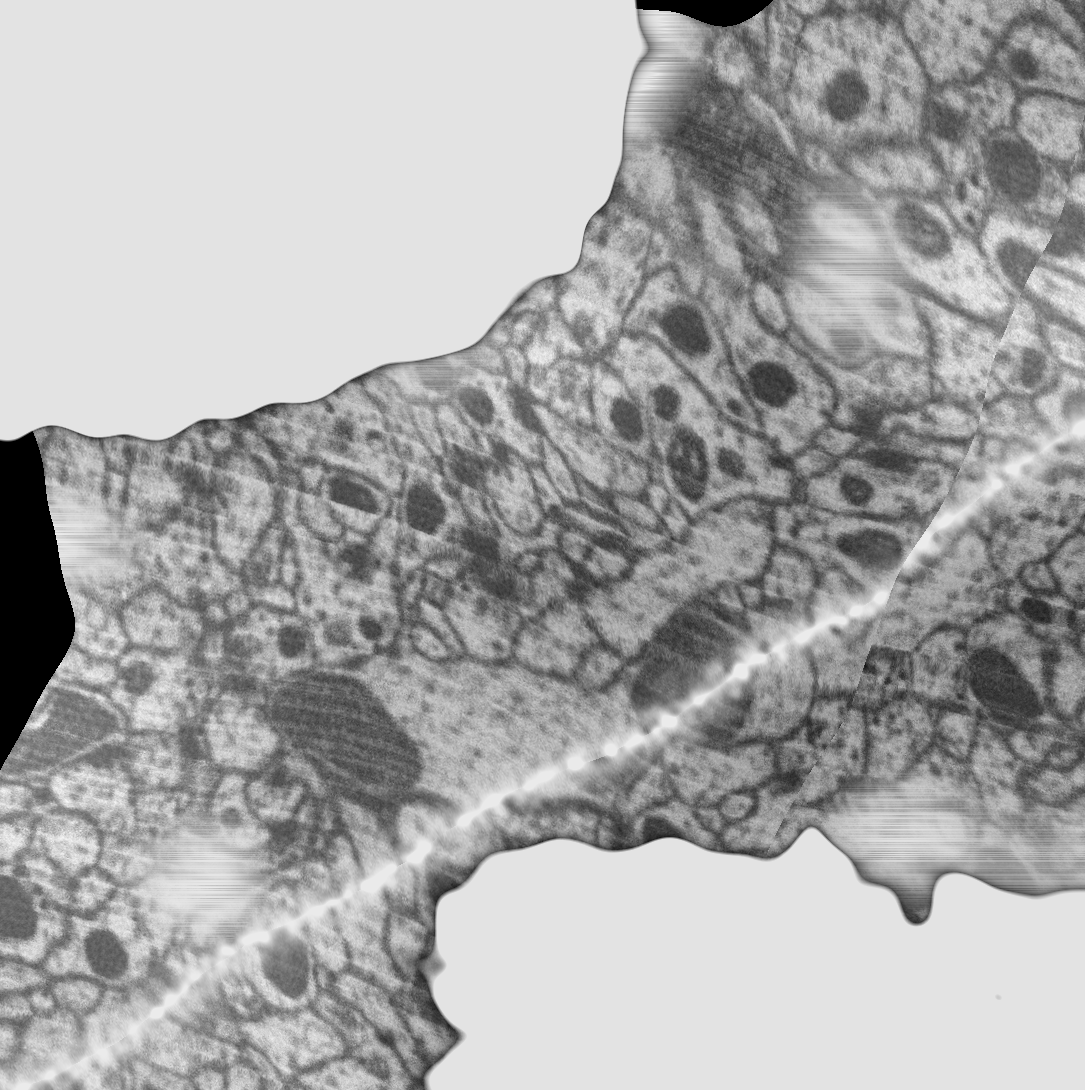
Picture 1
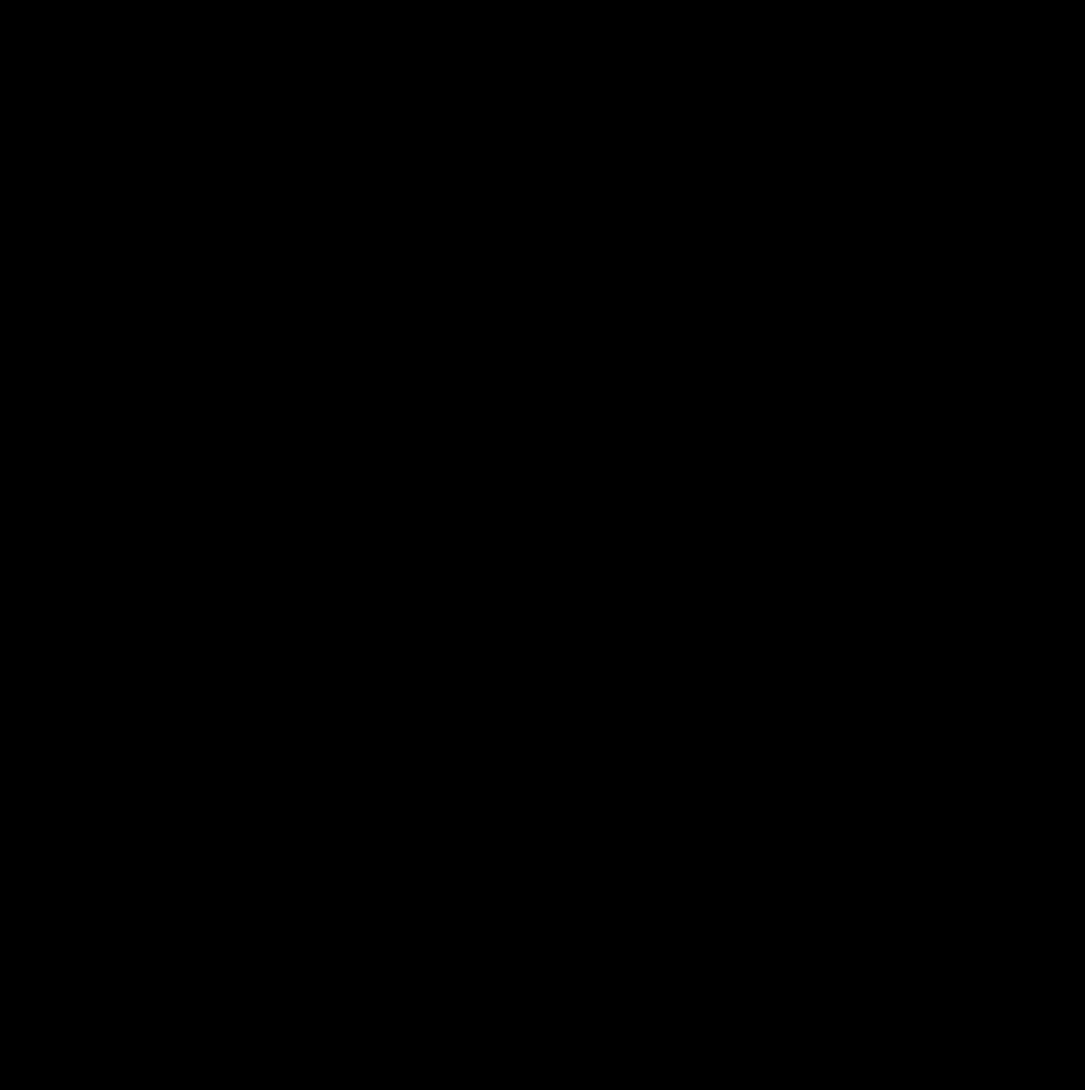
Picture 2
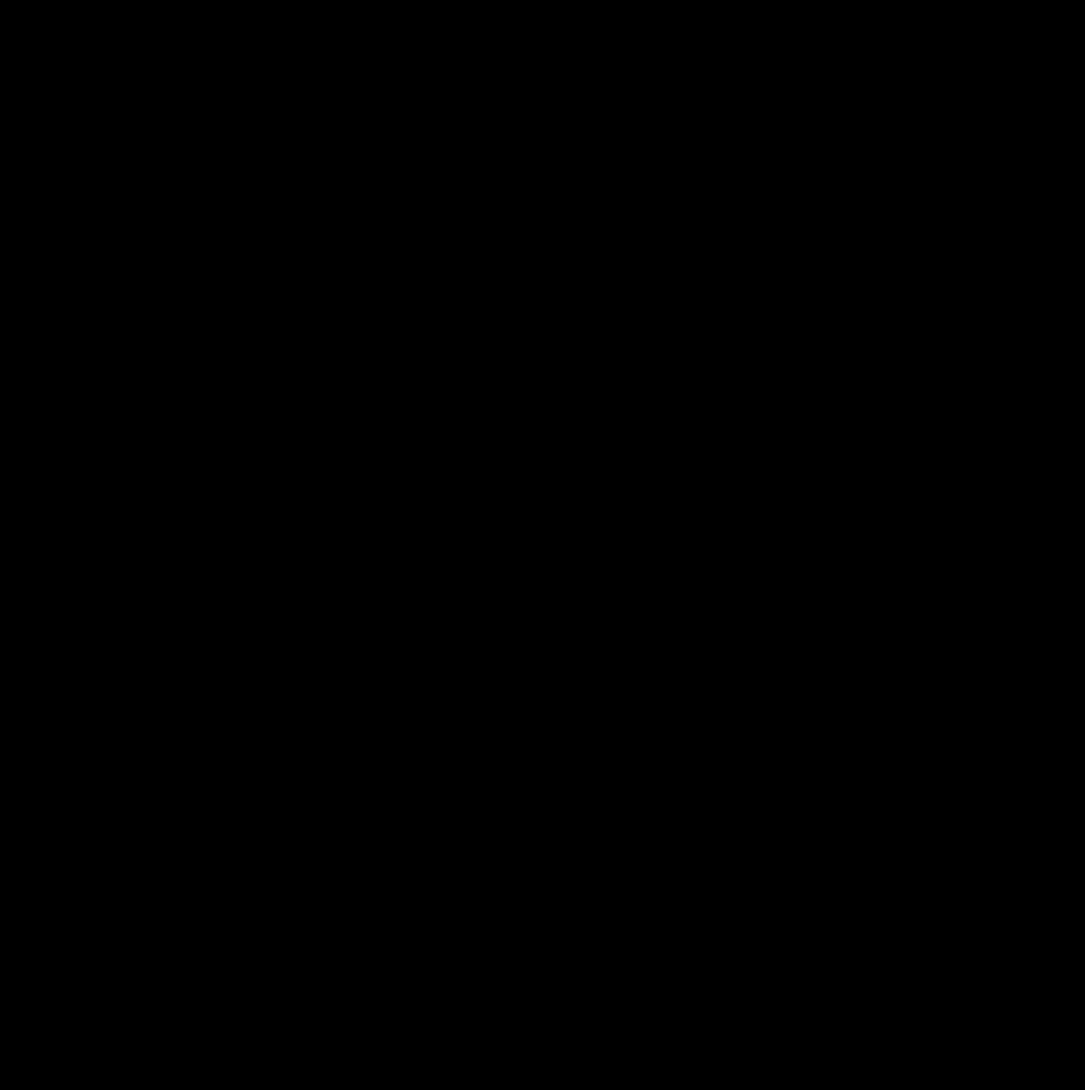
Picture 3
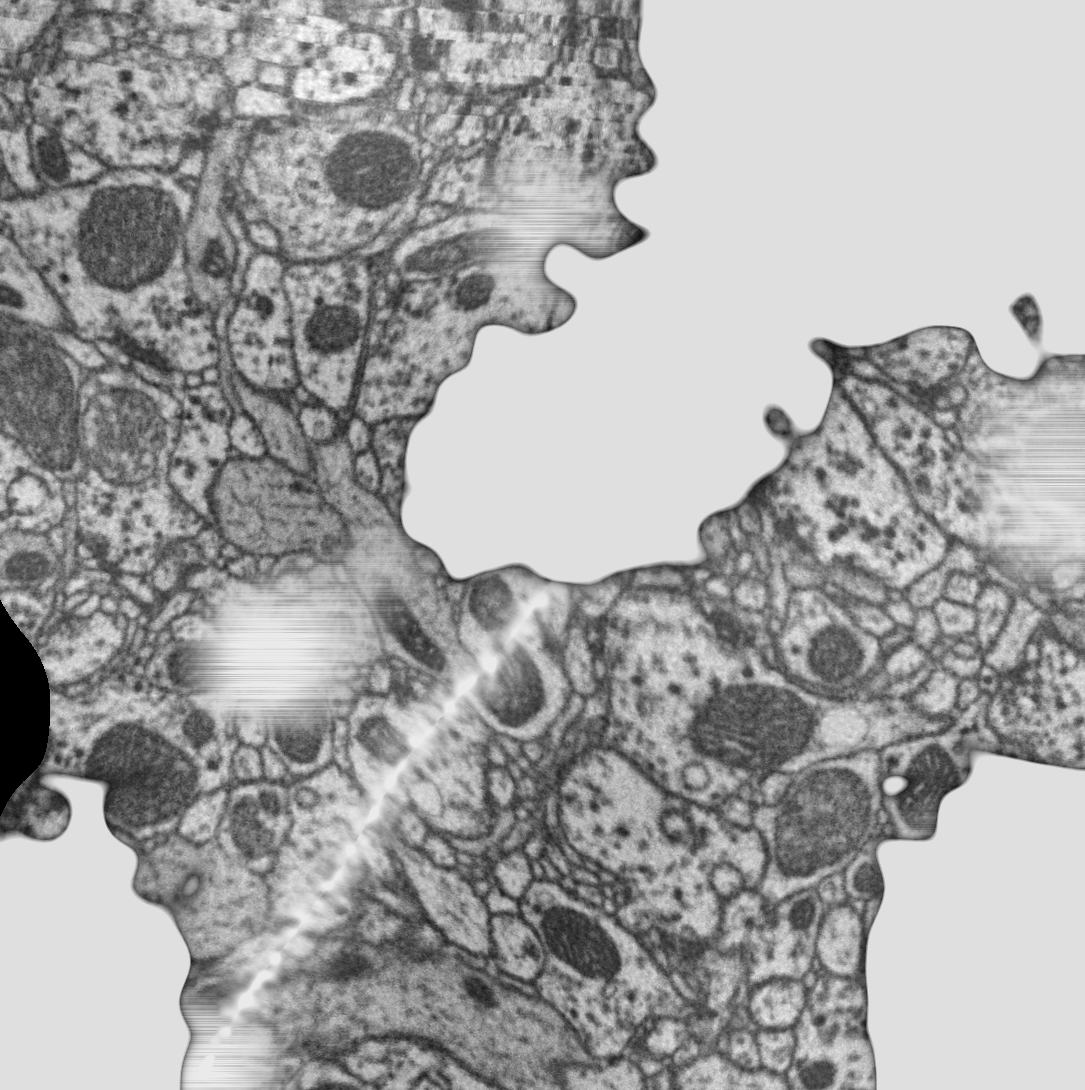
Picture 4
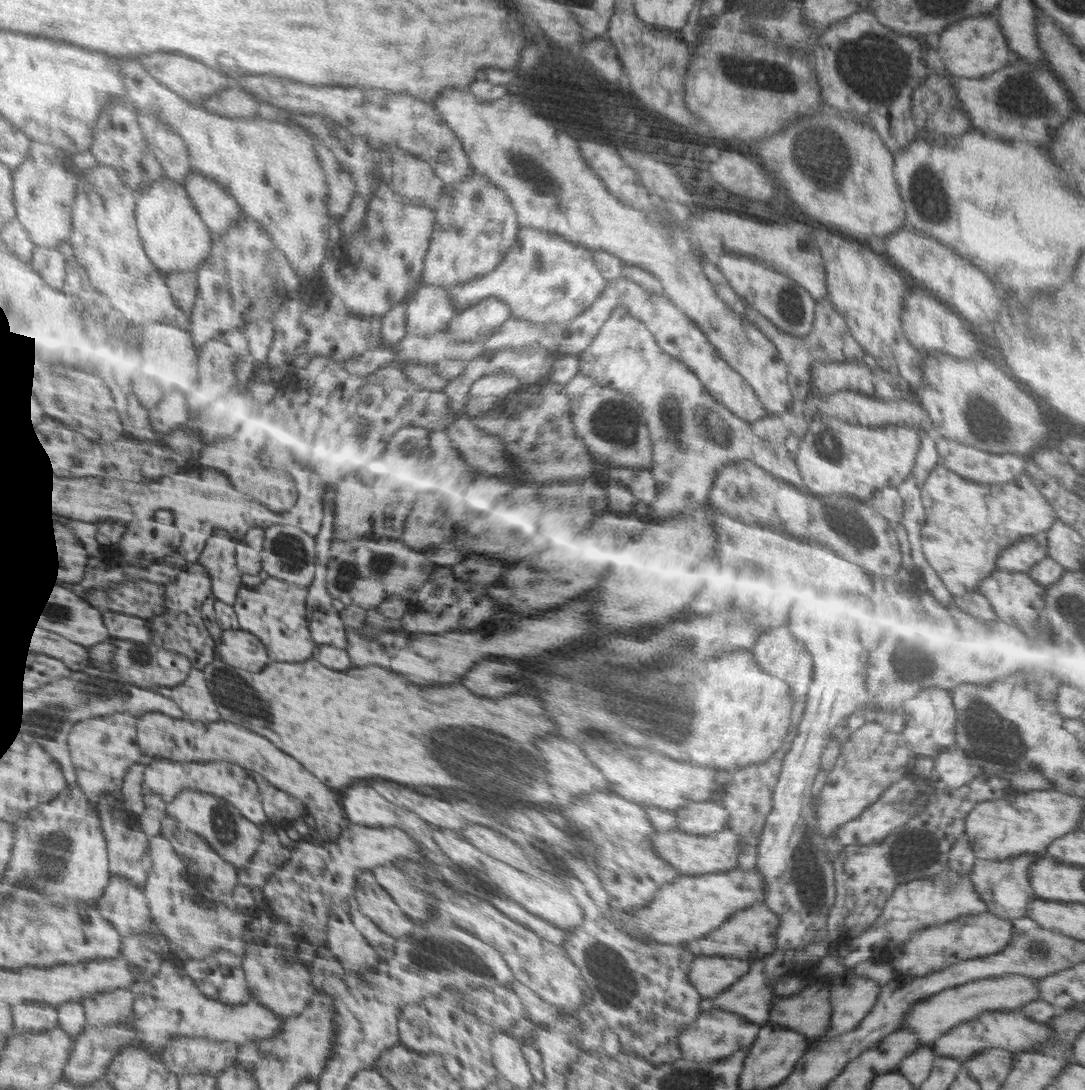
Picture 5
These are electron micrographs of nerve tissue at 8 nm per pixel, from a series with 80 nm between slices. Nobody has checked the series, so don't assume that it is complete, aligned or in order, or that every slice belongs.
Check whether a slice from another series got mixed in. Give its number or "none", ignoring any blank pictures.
4

